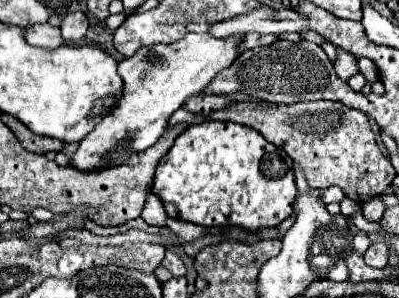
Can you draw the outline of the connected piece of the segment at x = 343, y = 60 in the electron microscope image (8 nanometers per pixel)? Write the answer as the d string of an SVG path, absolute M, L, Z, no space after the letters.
M338 48L338 58L334 62L334 70L336 74L342 78L342 80L348 80L352 74L358 72L358 66L356 66L356 56L344 52L342 48Z

